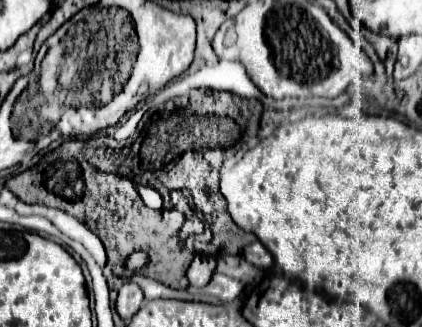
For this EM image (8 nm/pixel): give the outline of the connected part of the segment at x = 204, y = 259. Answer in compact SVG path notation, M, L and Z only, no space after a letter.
M197 254L197 256L195 256L195 260L191 262L189 270L187 270L189 284L191 284L191 286L197 286L197 288L205 286L205 284L211 280L213 272L215 272L215 264L217 264L217 262L215 262L215 258L213 258L213 256Z

